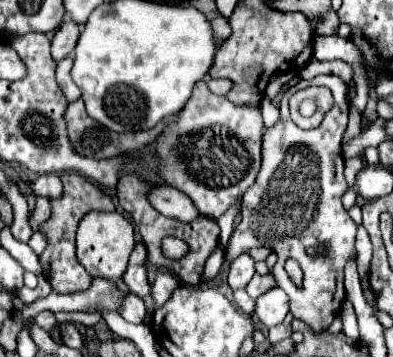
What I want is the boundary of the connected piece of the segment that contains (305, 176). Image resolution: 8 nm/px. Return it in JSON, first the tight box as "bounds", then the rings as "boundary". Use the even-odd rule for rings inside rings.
{"bounds":[226,75,356,333],"boundary":[[[320,75],[312,81],[300,79],[296,85],[284,91],[280,103],[280,121],[264,131],[262,137],[262,167],[256,177],[256,183],[244,193],[240,223],[234,227],[230,243],[226,247],[226,259],[236,259],[238,255],[250,251],[252,247],[268,247],[278,255],[274,267],[274,277],[280,289],[290,297],[290,313],[294,319],[304,321],[312,331],[320,333],[326,325],[338,315],[342,301],[346,299],[344,291],[344,265],[348,257],[356,259],[356,223],[344,211],[340,197],[348,191],[344,179],[344,159],[342,159],[342,135],[348,125],[348,85],[340,77]],[[324,85],[334,95],[334,107],[324,115],[322,123],[316,129],[300,129],[288,111],[290,97],[304,87]],[[326,243],[326,255],[308,255],[308,247]],[[294,257],[304,271],[304,285],[294,287],[290,277],[284,271],[284,261]]]}

